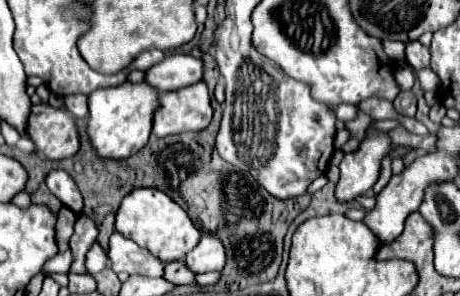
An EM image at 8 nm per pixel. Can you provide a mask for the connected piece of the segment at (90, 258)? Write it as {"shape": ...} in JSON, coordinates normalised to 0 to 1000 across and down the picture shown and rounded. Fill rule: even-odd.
{"shape":[[[204,824],[204,831],[196,838],[196,851],[187,858],[187,912],[191,912],[196,926],[209,926],[209,919],[226,912],[230,885],[235,885],[230,851],[226,851],[213,824]]]}

